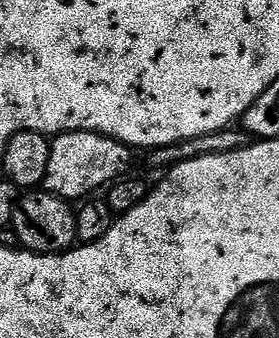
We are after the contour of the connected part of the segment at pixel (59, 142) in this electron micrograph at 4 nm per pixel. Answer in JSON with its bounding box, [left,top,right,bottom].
[44,131,134,203]

